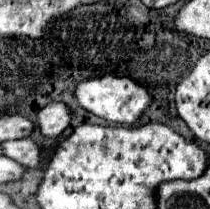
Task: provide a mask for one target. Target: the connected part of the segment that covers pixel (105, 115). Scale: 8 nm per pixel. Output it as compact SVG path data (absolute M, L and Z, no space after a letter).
M115 75L81 81L81 85L75 87L75 97L83 109L91 111L101 119L121 125L135 125L141 119L141 115L155 103L153 95L143 85L133 81L131 77L115 77Z

